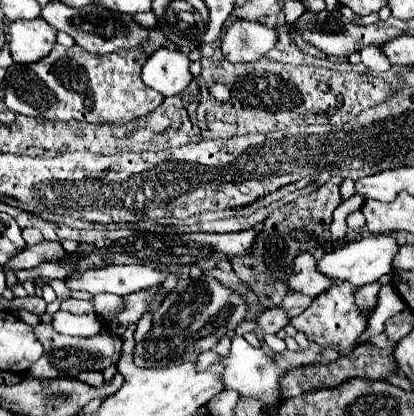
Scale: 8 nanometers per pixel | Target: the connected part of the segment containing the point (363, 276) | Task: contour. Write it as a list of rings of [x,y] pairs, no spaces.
[[[374,236],[374,238],[362,238],[358,242],[352,242],[344,248],[326,252],[318,258],[320,274],[330,278],[332,282],[350,282],[352,286],[364,286],[370,282],[376,282],[380,276],[388,274],[392,270],[392,258],[398,252],[398,244],[390,236]]]

